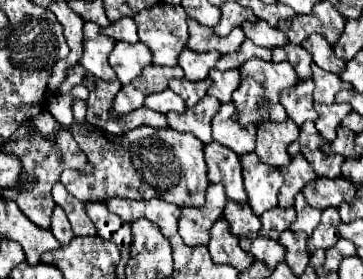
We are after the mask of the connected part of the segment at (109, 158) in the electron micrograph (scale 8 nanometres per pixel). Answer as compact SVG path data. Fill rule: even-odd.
M77 100L73 106L73 138L79 148L87 154L93 164L91 174L81 174L81 188L71 192L75 198L101 200L103 196L103 178L107 182L107 200L109 198L129 198L129 200L149 200L161 198L177 206L203 206L205 190L209 186L205 174L203 144L193 134L181 134L173 128L151 128L139 126L121 136L105 134L95 126L89 126L85 120L85 102ZM91 184L91 190L89 190Z

